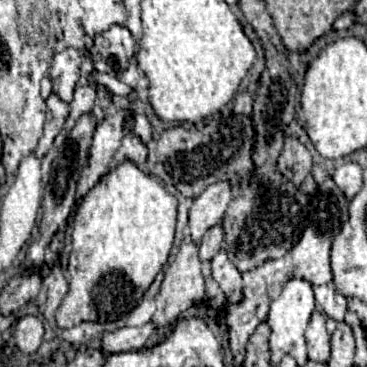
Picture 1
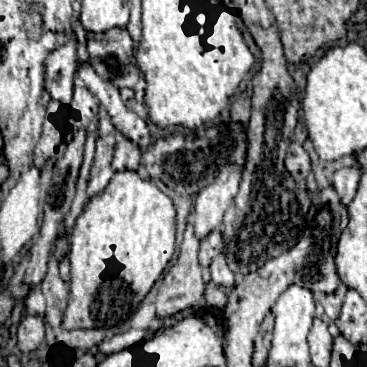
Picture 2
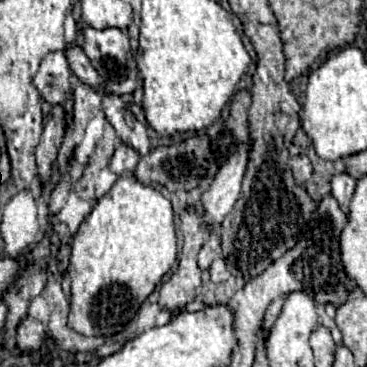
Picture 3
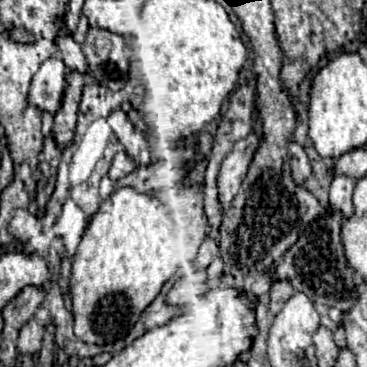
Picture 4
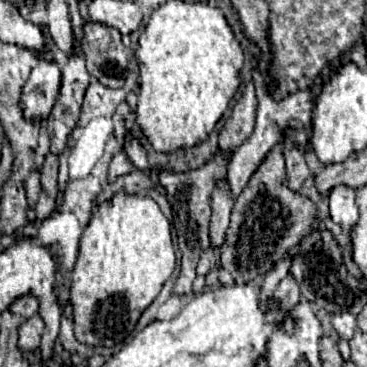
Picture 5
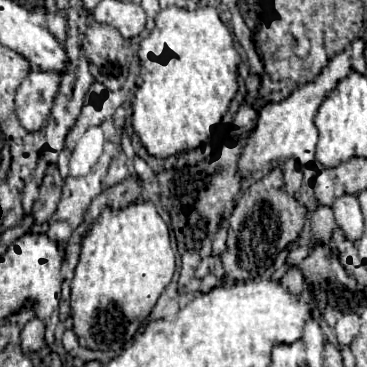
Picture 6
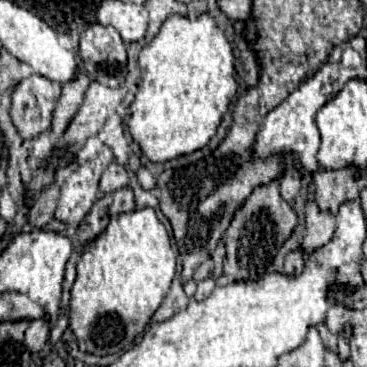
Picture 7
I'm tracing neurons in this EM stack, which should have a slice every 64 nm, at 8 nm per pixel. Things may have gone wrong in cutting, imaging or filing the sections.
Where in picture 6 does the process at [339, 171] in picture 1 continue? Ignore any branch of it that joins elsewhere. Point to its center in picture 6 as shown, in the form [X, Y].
[348, 215]

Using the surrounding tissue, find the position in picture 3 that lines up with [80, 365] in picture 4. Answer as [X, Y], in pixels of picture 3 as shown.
[79, 361]

